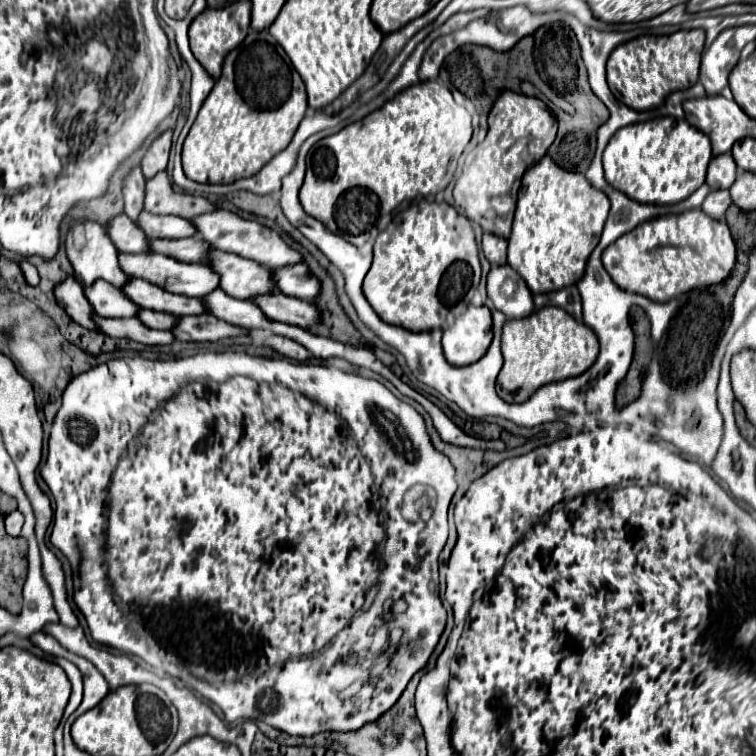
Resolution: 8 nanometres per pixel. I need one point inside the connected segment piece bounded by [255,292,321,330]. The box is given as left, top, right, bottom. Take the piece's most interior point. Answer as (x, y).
(282, 308)

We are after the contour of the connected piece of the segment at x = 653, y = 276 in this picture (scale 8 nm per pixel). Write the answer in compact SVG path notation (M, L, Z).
M695 208L639 224L607 246L601 260L619 288L647 296L655 302L667 302L693 288L725 280L735 264L735 242L727 222L709 218L703 210Z

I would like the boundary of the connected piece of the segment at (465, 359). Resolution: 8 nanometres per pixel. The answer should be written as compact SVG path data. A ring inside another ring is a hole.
M469 306L443 330L443 354L453 366L467 366L487 352L491 338L491 310L487 306Z

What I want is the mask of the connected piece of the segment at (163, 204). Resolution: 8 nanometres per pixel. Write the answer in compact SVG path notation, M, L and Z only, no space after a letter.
M159 172L155 178L147 180L145 210L151 214L175 214L181 218L195 218L197 214L217 210L217 206L203 196L175 192L167 172Z

